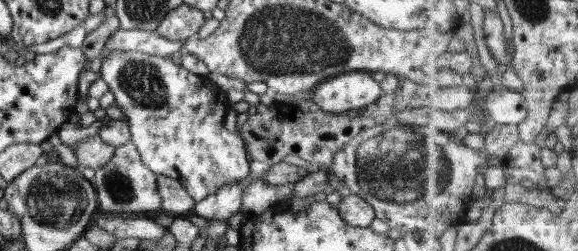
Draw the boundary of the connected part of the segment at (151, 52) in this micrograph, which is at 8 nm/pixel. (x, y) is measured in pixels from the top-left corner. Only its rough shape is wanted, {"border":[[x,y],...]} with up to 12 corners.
{"border":[[119,28],[105,42],[90,70],[99,72],[115,51],[137,51],[164,59],[184,42],[156,31]]}

